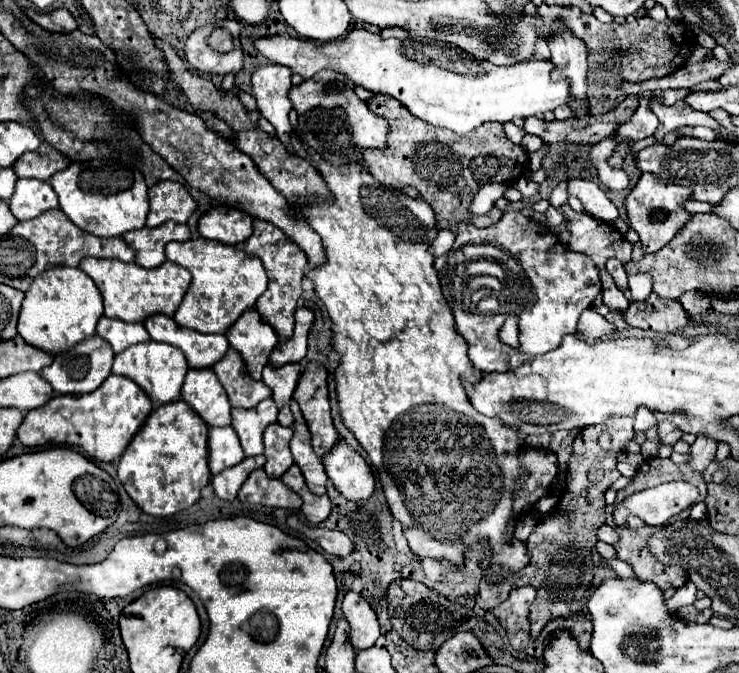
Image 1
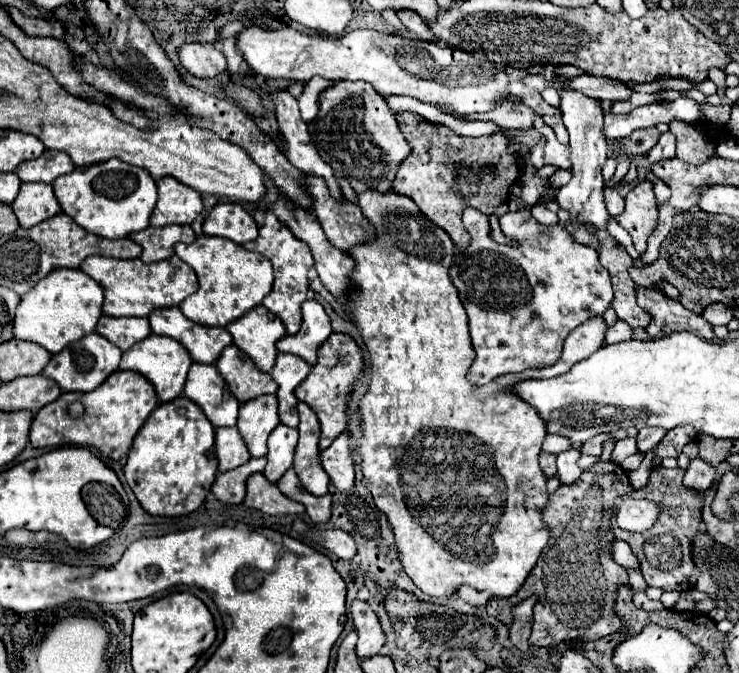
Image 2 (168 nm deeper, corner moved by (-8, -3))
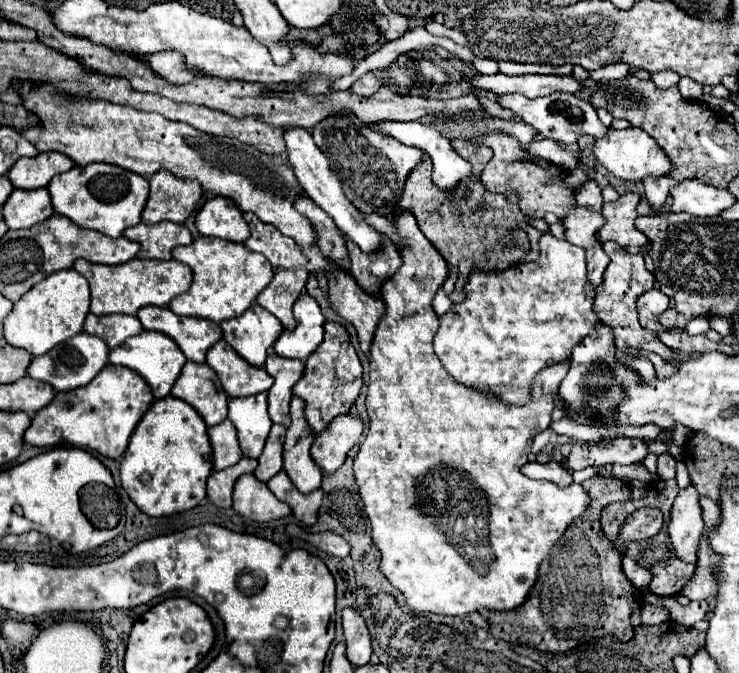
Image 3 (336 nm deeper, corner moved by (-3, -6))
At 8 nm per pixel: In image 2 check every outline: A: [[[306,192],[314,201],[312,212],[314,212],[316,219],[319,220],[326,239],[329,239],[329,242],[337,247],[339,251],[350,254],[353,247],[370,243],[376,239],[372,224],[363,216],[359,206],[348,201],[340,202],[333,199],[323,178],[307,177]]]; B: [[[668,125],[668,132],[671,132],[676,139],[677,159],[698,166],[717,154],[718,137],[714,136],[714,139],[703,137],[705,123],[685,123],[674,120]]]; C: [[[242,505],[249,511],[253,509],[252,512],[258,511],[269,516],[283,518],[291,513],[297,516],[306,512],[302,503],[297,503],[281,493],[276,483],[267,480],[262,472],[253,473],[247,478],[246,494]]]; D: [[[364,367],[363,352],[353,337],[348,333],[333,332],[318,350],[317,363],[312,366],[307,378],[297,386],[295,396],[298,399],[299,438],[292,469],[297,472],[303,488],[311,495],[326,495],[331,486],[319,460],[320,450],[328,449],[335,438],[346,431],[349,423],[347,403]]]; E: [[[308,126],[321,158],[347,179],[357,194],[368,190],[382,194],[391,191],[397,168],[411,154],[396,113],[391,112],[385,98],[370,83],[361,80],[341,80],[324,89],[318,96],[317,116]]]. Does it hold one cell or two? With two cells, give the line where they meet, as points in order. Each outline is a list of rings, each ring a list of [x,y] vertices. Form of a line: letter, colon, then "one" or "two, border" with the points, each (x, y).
A: one
B: one
C: one
D: two, border (298, 402), (304, 402), (318, 420), (318, 447), (320, 449)
E: one

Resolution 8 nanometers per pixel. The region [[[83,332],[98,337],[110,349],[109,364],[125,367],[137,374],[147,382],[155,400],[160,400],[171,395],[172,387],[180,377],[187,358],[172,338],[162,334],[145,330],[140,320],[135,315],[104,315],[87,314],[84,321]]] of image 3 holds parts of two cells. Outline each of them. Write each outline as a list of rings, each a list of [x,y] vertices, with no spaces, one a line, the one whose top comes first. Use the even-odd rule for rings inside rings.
[[[87,314],[83,332],[98,337],[111,349],[116,349],[126,339],[142,333],[144,327],[135,315],[104,315]]]
[[[145,329],[142,330],[142,333],[126,339],[116,349],[110,349],[109,355],[109,364],[125,367],[140,374],[141,378],[144,378],[144,381],[152,389],[155,400],[171,395],[172,387],[180,377],[186,362],[186,356],[172,338],[162,334],[162,332]]]

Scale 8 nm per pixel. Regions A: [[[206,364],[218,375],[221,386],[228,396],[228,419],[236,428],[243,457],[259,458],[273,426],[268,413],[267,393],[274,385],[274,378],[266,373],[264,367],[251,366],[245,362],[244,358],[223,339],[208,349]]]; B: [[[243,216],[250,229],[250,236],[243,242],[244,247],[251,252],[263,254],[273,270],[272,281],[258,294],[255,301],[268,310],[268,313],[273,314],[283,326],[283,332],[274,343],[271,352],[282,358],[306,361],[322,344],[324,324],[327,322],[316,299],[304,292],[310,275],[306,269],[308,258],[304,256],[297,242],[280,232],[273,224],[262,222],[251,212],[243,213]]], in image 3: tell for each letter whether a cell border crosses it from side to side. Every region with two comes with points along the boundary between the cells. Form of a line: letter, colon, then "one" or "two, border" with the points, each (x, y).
A: two, border (266, 393), (260, 392), (229, 399)
B: two, border (304, 292), (292, 306), (292, 314), (296, 322), (295, 328), (293, 330), (283, 329)

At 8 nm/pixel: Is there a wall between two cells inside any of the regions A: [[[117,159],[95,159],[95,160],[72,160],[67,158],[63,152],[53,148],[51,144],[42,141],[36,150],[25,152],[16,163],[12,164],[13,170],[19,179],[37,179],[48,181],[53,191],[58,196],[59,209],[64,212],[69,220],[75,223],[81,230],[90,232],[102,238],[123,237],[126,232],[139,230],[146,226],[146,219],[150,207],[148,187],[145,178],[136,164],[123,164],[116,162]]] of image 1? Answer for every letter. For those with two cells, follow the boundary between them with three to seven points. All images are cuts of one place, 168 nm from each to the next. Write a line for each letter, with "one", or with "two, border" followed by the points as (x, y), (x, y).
A: two, border (72, 160), (60, 169), (48, 181)

